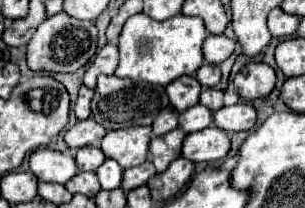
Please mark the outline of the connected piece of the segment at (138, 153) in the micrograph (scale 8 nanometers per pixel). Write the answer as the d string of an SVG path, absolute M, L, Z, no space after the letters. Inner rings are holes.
M127 127L109 131L103 137L101 149L105 157L115 159L123 169L129 169L147 161L149 141L151 141L151 127Z

